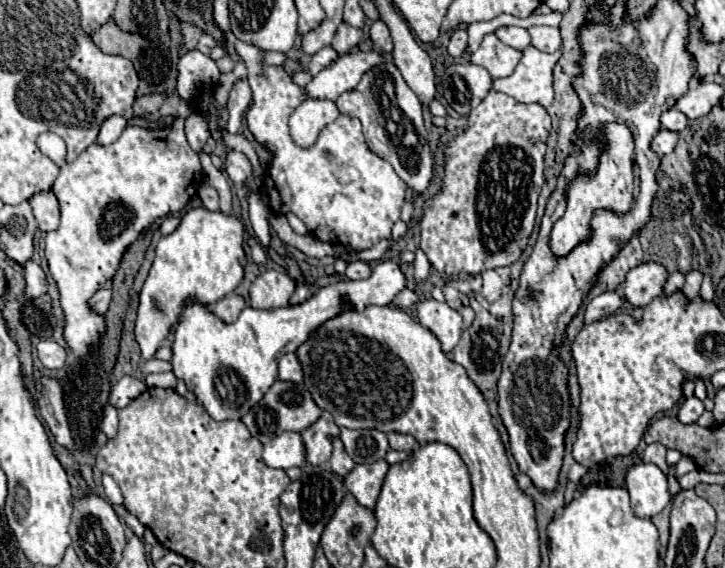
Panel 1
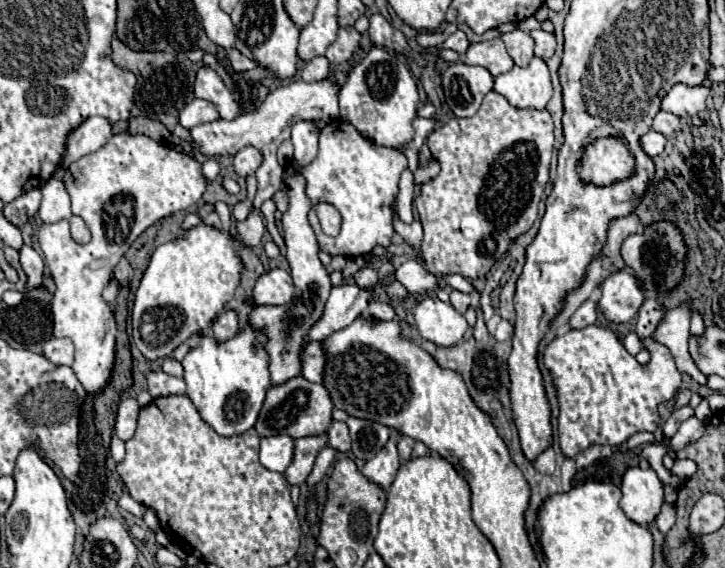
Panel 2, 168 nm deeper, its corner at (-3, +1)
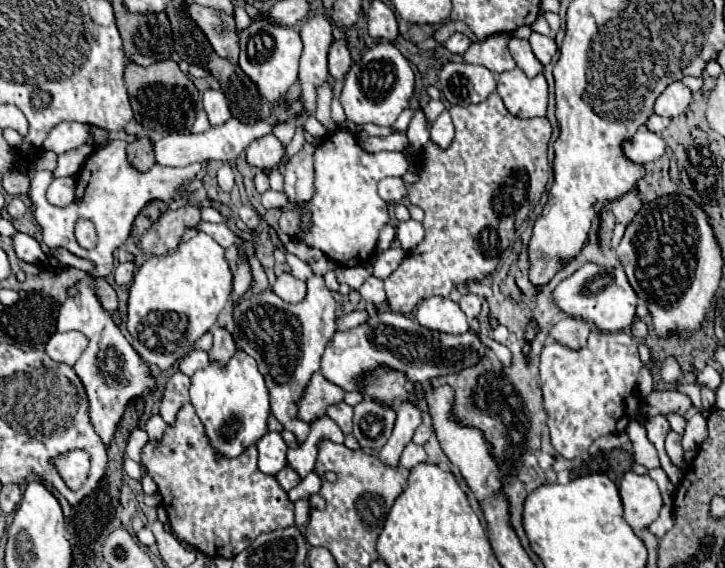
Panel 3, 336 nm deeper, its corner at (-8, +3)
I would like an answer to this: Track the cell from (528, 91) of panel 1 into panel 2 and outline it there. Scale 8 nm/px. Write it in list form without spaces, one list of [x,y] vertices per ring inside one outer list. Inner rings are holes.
[[[533,57],[527,69],[515,65],[511,71],[497,75],[493,89],[517,109],[545,109],[553,93],[549,69],[539,57]]]

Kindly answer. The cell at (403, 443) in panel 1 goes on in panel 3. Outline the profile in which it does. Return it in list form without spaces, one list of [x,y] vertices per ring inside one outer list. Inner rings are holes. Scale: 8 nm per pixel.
[[[408,443],[406,449],[404,449],[404,453],[402,453],[402,457],[400,457],[400,465],[406,467],[406,469],[412,469],[418,463],[424,463],[426,459],[428,459],[428,455],[426,455],[426,451],[424,451],[422,445]]]

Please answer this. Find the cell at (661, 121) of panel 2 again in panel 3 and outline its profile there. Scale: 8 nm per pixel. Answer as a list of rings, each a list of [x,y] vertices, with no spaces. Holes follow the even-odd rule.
[[[652,115],[652,117],[646,121],[646,127],[648,127],[650,131],[654,131],[654,133],[662,133],[668,125],[670,125],[670,119],[664,119],[664,117],[660,117],[660,115]]]

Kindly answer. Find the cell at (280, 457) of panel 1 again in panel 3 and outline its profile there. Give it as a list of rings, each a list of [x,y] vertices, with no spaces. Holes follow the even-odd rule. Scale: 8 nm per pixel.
[[[268,431],[258,441],[258,469],[268,475],[276,475],[280,469],[286,467],[286,453],[288,445],[284,443],[278,431]]]

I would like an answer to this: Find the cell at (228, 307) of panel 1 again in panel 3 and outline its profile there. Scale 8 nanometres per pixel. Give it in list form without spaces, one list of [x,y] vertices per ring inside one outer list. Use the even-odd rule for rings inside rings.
[[[214,327],[212,335],[214,335],[214,347],[210,351],[210,359],[216,359],[224,365],[236,353],[236,343],[232,339],[232,333],[224,327]]]

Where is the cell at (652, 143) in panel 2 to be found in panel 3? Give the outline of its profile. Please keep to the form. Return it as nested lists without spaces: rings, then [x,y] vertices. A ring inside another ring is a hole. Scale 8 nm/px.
[[[640,127],[640,131],[624,145],[624,155],[634,163],[650,163],[658,161],[664,153],[666,145],[664,139],[656,133],[652,133],[648,127]]]

